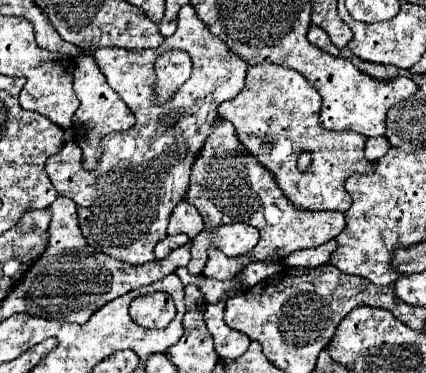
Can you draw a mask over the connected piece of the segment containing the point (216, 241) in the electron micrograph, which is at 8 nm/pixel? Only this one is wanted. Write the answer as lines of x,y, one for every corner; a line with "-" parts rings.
245,223
223,225
215,231
201,231
191,243
191,261
187,269
193,275
200,275
207,263
207,249
215,245
228,256
249,253
259,239
259,231

